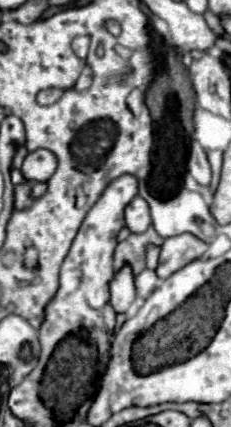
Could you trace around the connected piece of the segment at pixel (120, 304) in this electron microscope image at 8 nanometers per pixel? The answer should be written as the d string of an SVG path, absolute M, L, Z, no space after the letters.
M123 266L113 274L109 290L111 290L111 306L117 312L127 312L127 308L135 300L135 278L131 266Z

